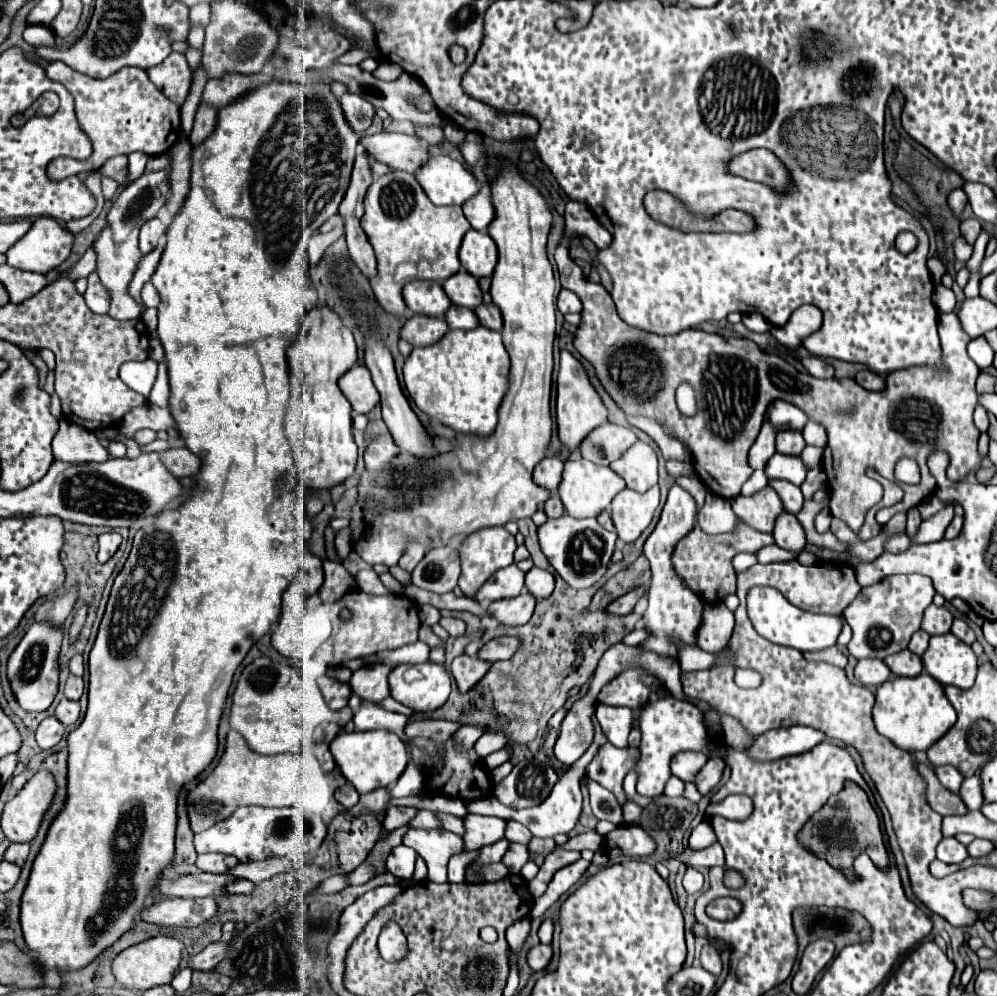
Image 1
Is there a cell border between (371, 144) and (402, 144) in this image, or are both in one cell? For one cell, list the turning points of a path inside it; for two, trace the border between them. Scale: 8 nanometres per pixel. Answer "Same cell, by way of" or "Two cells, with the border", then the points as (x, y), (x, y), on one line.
Same cell, by way of (387, 142)

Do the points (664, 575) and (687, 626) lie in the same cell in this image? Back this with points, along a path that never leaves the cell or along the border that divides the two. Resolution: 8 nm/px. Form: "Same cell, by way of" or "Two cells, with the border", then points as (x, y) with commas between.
Same cell, by way of (674, 599)

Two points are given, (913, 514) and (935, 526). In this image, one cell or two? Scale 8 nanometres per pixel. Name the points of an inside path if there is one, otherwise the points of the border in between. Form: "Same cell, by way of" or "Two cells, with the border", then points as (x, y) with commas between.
Two cells, with the border (911, 540), (917, 535), (922, 520)

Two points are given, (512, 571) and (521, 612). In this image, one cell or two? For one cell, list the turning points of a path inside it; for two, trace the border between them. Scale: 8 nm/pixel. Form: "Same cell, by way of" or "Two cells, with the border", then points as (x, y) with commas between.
Two cells, with the border (485, 606), (488, 605), (488, 603), (496, 602), (497, 600), (516, 598), (525, 589)

